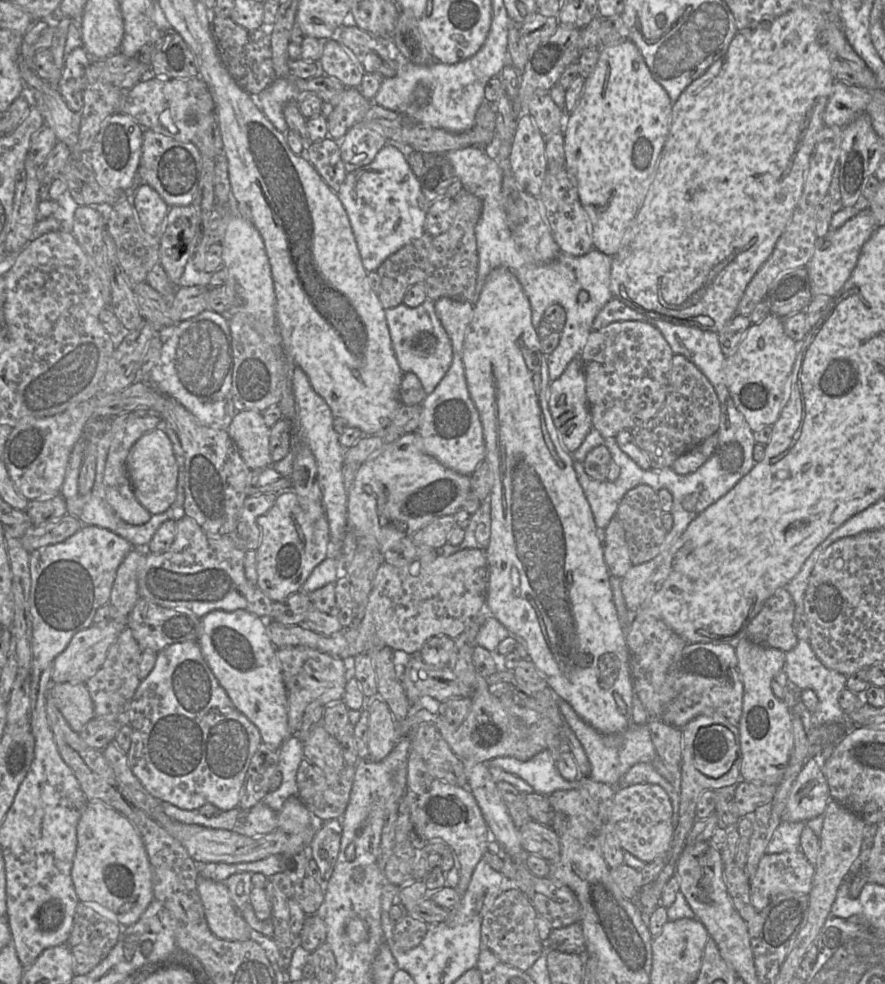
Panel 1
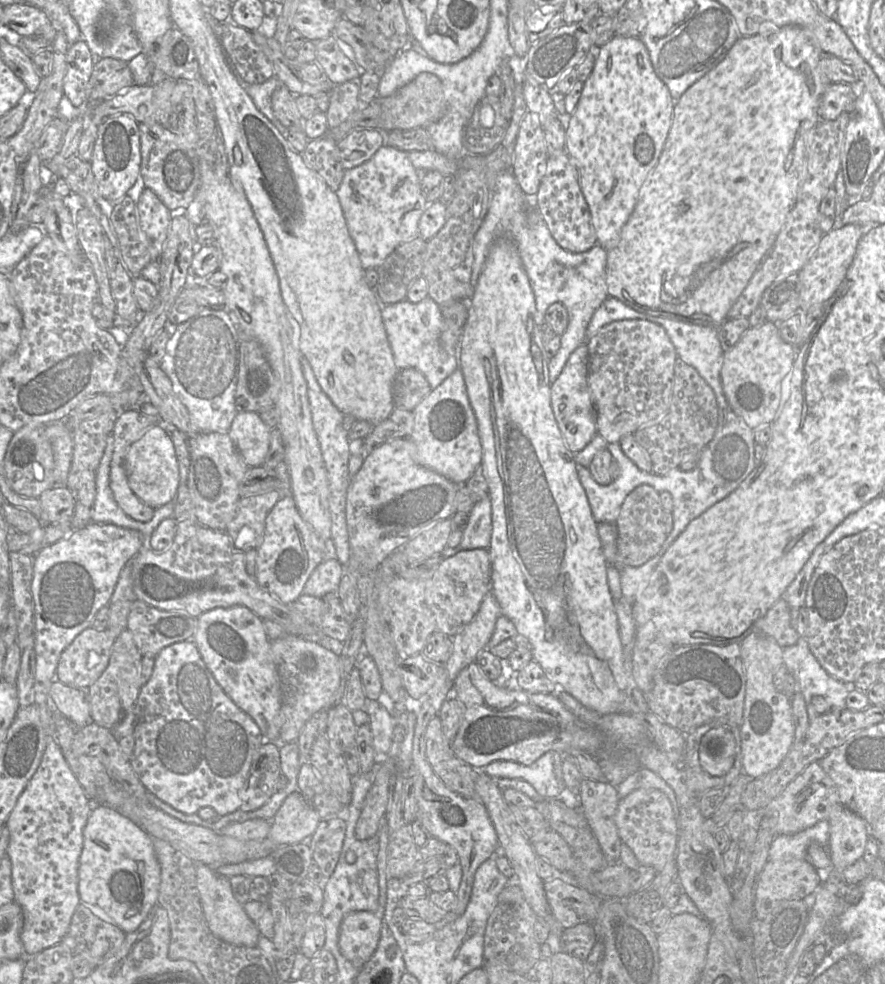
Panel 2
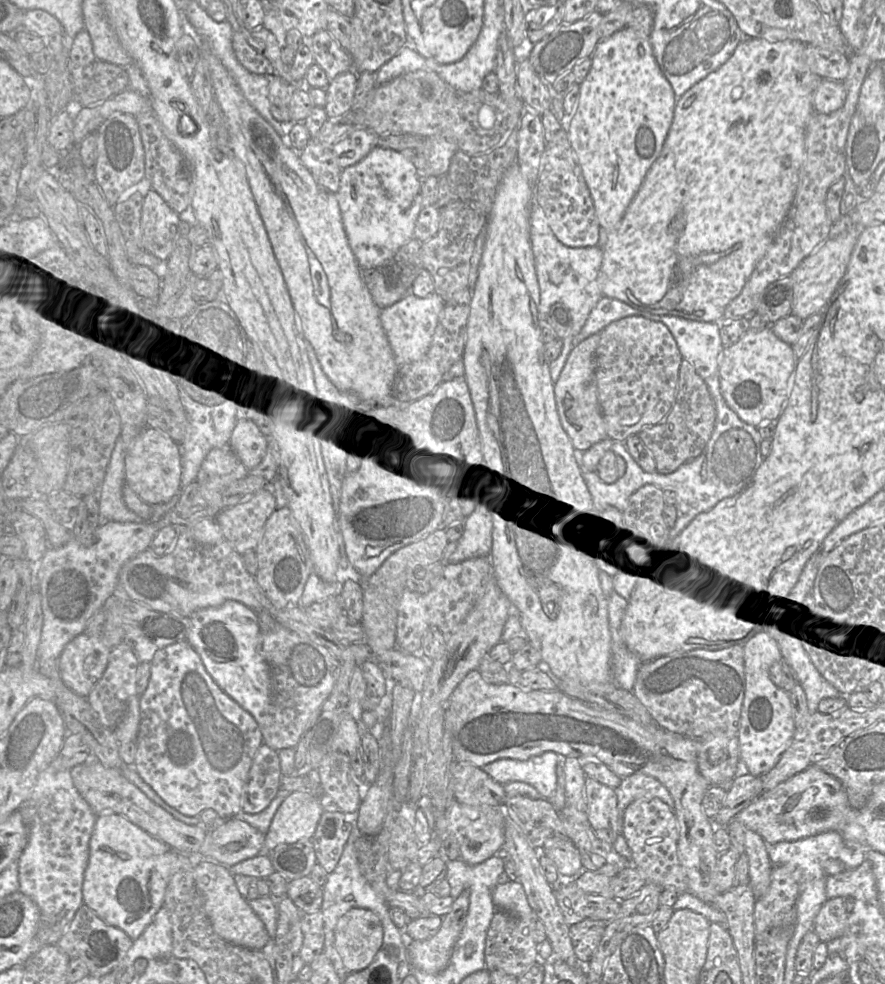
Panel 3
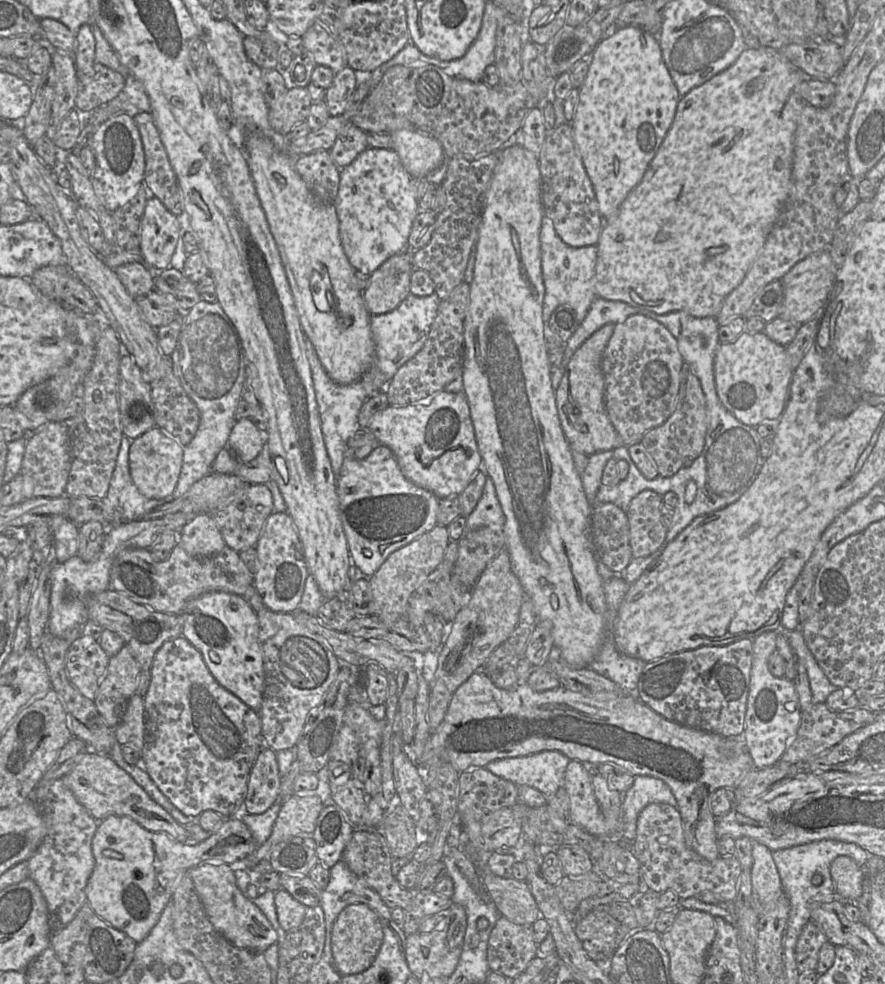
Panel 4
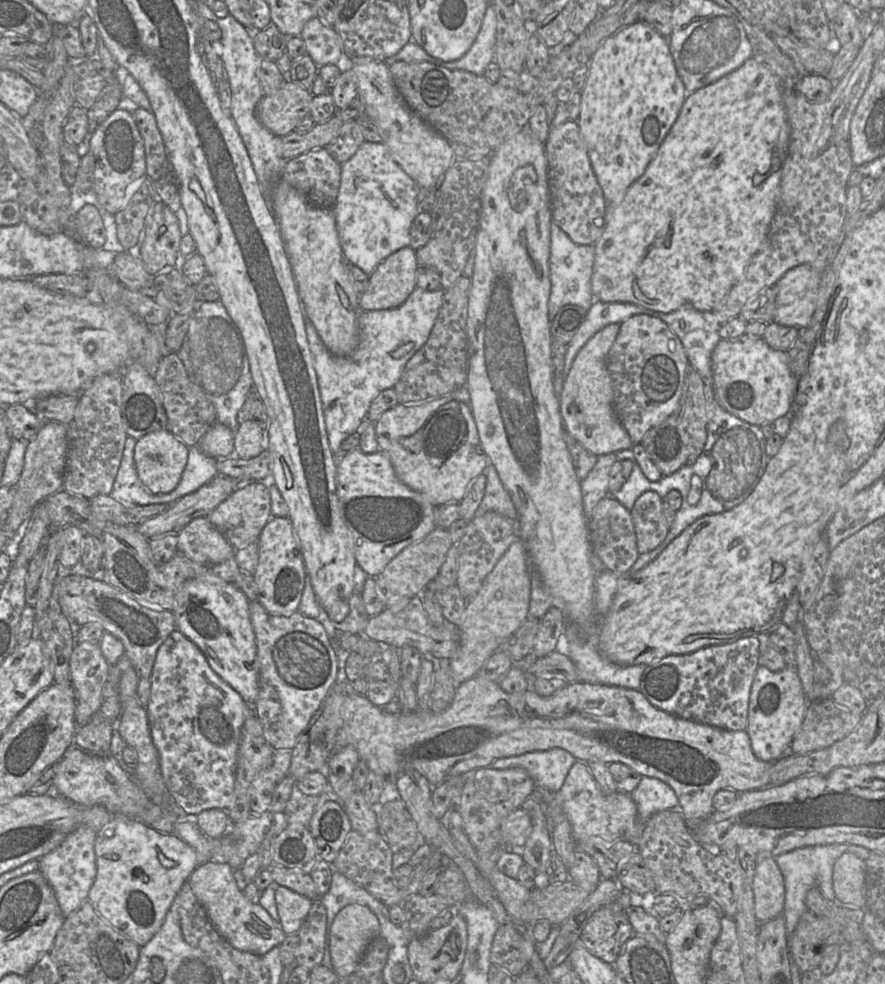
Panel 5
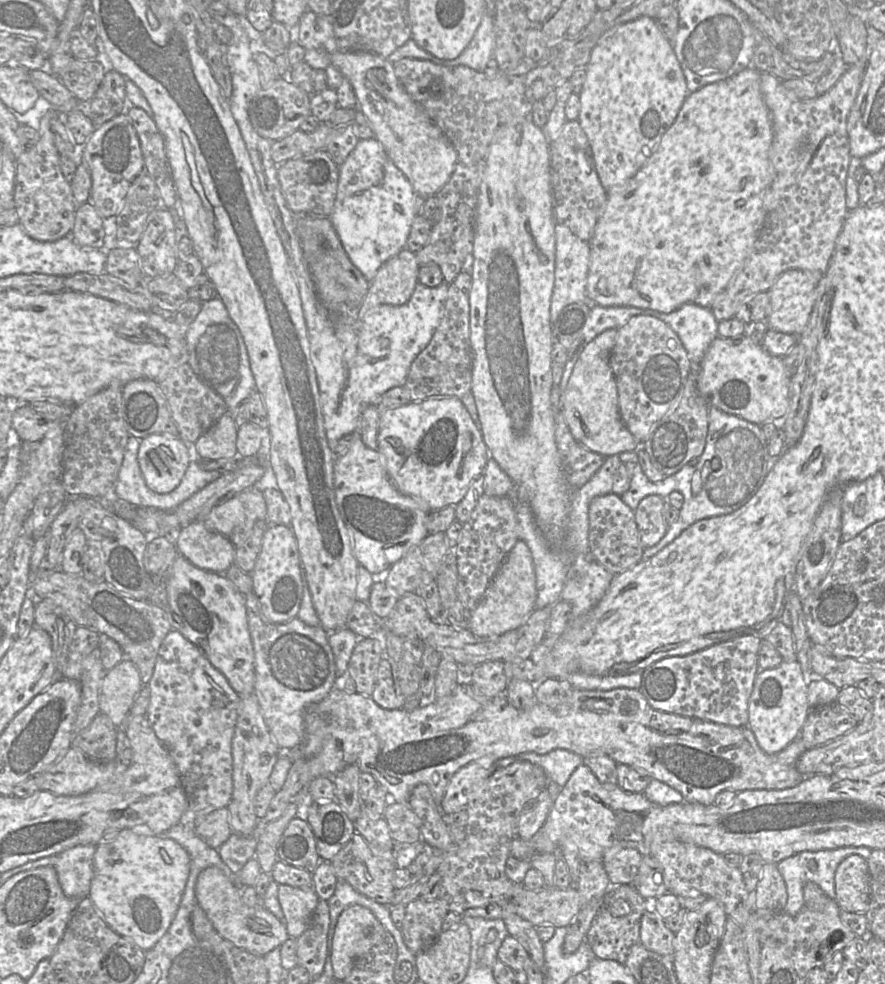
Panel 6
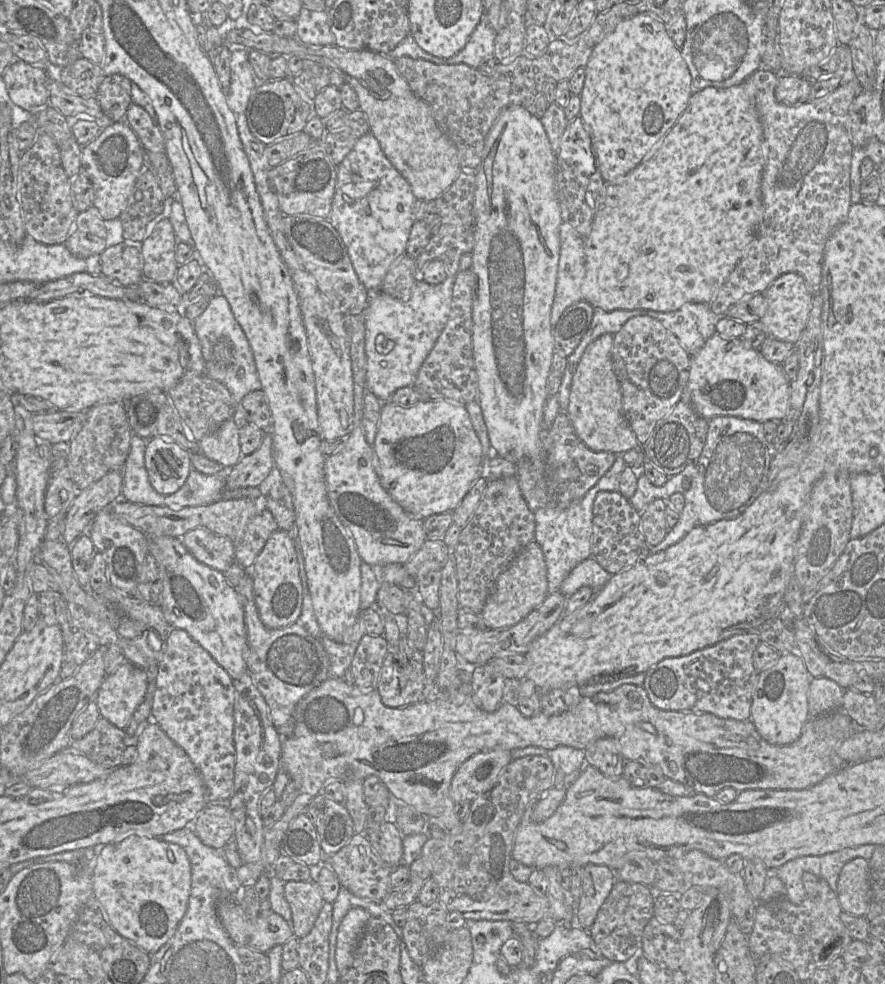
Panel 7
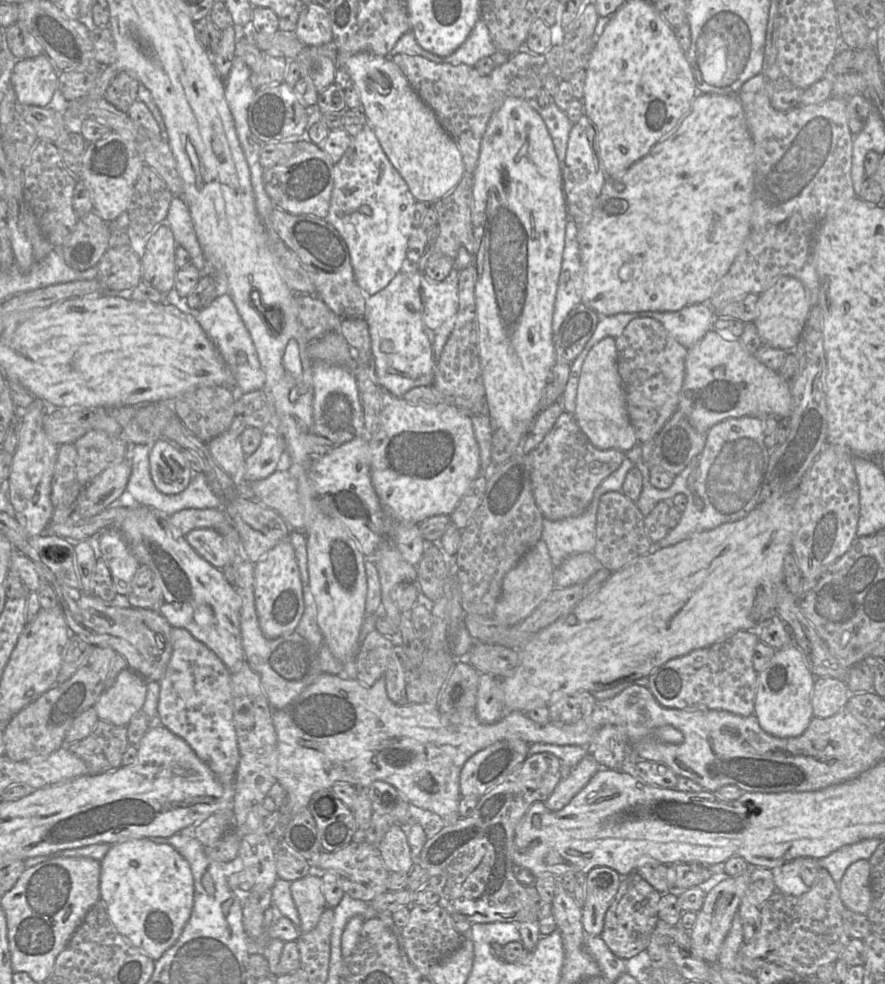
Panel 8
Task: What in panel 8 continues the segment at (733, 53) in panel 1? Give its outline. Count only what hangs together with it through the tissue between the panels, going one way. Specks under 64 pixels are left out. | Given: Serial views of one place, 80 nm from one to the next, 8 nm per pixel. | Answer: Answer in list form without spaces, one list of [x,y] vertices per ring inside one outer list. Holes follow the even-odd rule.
[[[697,93],[692,108],[669,135],[653,147],[649,154],[625,172],[606,176],[590,221],[578,228],[578,243],[583,265],[582,303],[600,316],[633,312],[674,312],[685,306],[708,303],[717,284],[728,271],[745,241],[751,224],[754,186],[754,151],[745,115],[737,94]]]

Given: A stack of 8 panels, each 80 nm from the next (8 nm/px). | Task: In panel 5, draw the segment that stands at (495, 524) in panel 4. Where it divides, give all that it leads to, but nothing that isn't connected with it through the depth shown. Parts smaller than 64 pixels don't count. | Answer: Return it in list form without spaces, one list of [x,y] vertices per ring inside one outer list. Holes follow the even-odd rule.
[[[488,463],[483,474],[486,476],[485,491],[475,516],[480,516],[488,511],[494,511],[515,522],[517,518],[516,509],[495,467]]]

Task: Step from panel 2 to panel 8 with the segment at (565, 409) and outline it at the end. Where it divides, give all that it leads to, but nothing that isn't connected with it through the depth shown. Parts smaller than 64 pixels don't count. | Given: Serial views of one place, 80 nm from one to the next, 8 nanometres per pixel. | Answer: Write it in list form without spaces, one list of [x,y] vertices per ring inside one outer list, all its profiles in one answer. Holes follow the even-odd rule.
[[[605,337],[589,351],[580,374],[574,417],[594,447],[628,452],[639,443],[626,405],[625,389],[617,367],[613,337]]]

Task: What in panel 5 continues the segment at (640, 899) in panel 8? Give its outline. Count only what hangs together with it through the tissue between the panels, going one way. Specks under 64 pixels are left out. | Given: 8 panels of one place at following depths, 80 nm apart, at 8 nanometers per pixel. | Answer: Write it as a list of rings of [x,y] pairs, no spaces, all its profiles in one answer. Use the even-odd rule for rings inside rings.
[[[623,891],[615,901],[602,906],[589,918],[580,940],[593,956],[611,965],[616,962],[626,942],[635,934],[627,915],[627,911],[633,901],[633,895]]]

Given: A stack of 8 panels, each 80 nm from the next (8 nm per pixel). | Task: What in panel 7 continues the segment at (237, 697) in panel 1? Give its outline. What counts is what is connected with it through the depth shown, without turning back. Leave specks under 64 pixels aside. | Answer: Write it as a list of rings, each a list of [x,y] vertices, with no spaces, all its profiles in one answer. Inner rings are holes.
[[[152,538],[150,553],[156,558],[162,572],[160,606],[168,624],[187,631],[233,681],[239,680],[248,672],[247,631],[244,610],[235,588],[229,584],[223,572],[200,563],[187,550],[181,538]]]

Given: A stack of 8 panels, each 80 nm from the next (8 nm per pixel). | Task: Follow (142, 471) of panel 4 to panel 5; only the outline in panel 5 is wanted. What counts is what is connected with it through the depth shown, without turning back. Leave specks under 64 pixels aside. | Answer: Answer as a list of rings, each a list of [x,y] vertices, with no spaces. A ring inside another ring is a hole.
[[[168,430],[143,436],[137,440],[134,449],[134,463],[139,479],[154,494],[171,492],[180,481],[188,453],[189,447]]]

